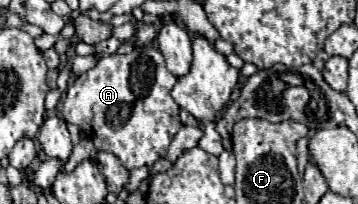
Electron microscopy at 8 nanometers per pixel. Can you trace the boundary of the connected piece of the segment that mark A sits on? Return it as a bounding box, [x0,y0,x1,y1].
[62,46,180,170]

